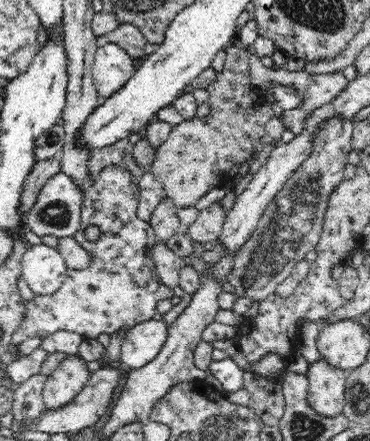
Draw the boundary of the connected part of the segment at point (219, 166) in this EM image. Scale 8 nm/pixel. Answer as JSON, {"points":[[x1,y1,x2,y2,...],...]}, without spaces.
{"points":[[234,43,226,49,224,70,217,73,217,79,206,89,210,92,211,108,205,117,186,119,172,128,167,141,156,149,153,163,149,169,155,178,163,185,166,194,178,208,193,207,211,190,216,190,230,182,230,172,237,167,248,163,255,153,263,151,264,143,261,137,265,135,266,123,274,117,270,106,269,95,258,89,251,82,249,61,251,52]]}

